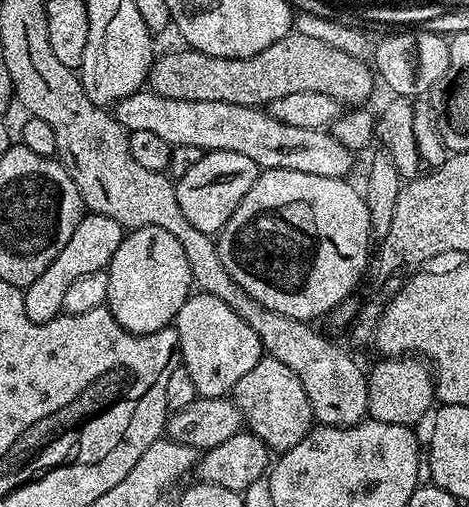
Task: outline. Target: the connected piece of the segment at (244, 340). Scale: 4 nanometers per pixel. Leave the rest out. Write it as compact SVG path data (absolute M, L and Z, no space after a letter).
M193 292L178 311L174 328L180 340L182 367L190 371L190 380L202 397L228 397L238 379L247 375L262 356L254 327L250 327L242 315L234 315L234 311L230 311L222 299L214 299L214 295Z

